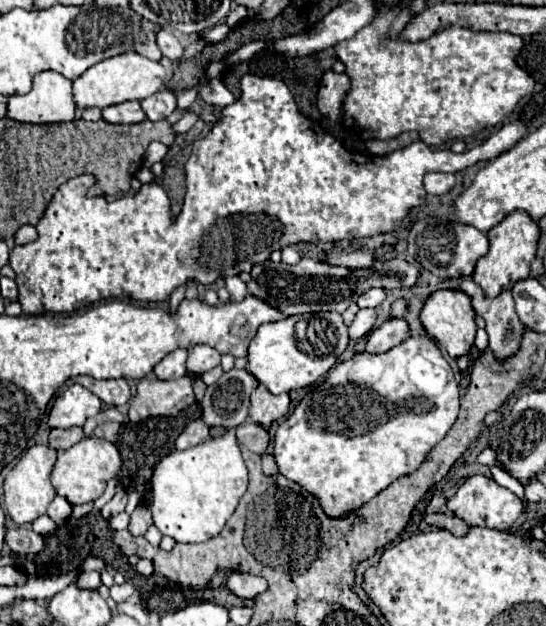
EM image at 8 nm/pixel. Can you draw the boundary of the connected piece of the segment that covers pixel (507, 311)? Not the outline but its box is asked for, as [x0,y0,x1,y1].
[457,280,525,362]

